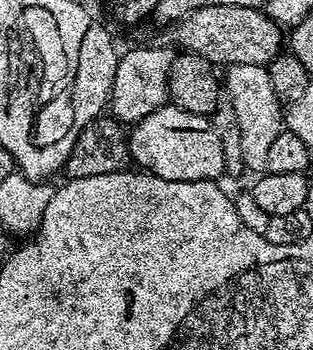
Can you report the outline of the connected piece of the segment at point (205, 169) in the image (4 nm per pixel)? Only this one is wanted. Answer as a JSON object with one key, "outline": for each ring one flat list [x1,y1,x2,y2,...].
{"outline":[[168,103,130,126,127,146,140,170,174,181,215,181,224,176,223,141,211,126,210,116,185,111]]}

